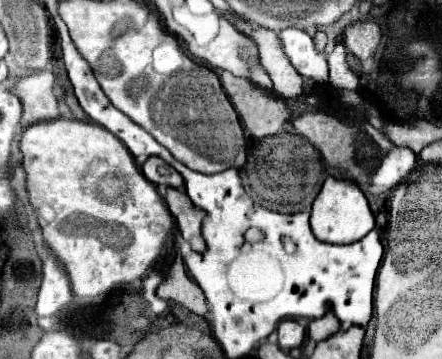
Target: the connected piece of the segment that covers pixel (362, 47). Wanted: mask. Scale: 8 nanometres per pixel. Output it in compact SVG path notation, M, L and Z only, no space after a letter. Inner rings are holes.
M357 21L343 31L343 41L355 57L365 61L377 51L381 43L381 29L375 21Z

